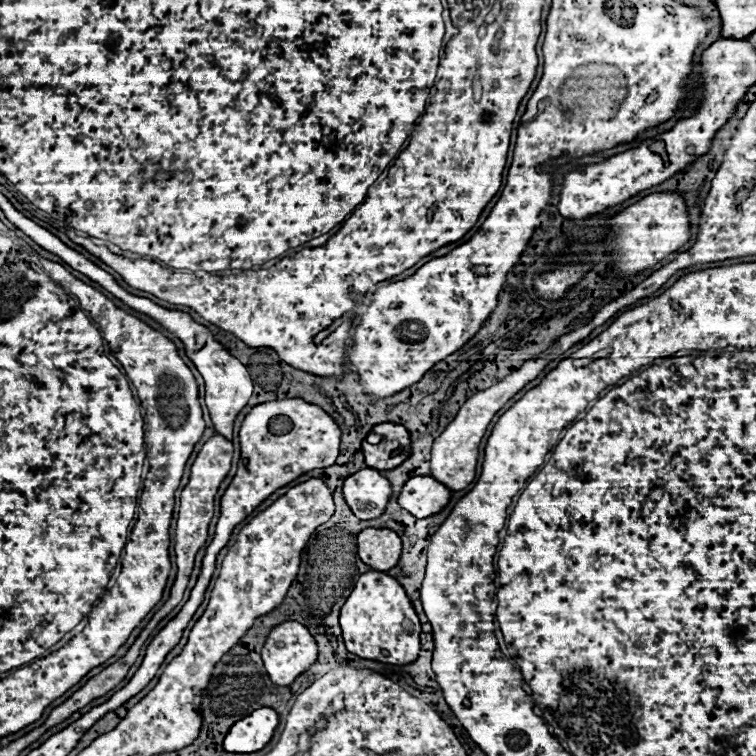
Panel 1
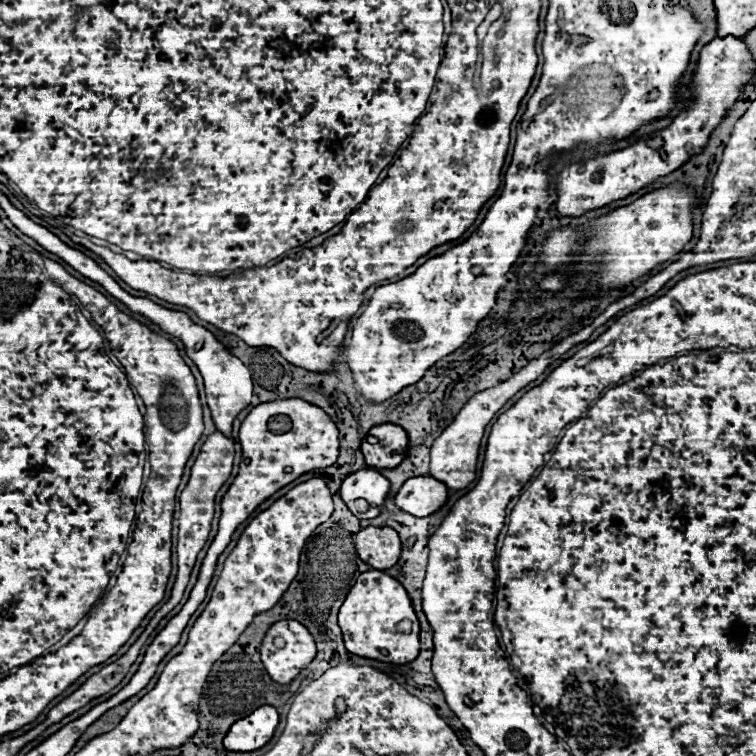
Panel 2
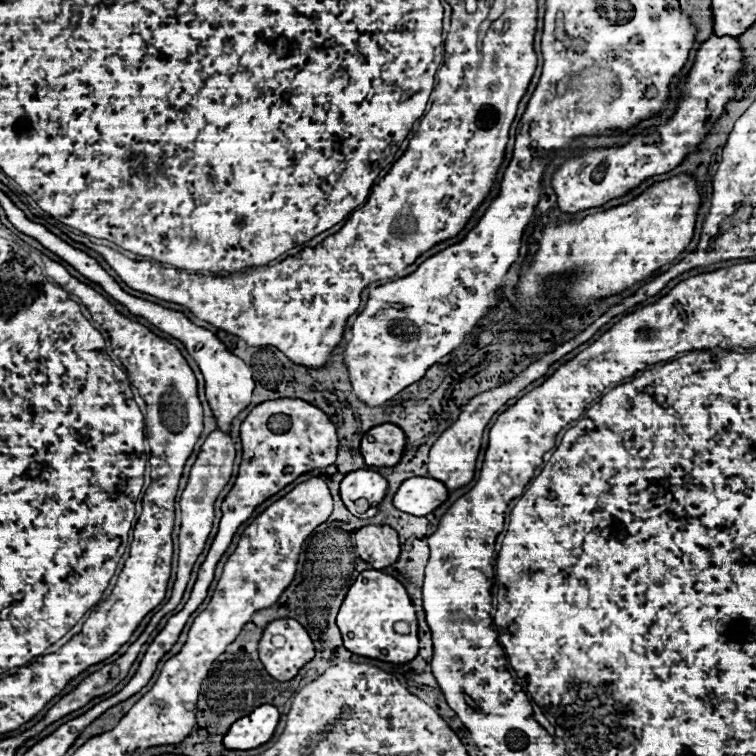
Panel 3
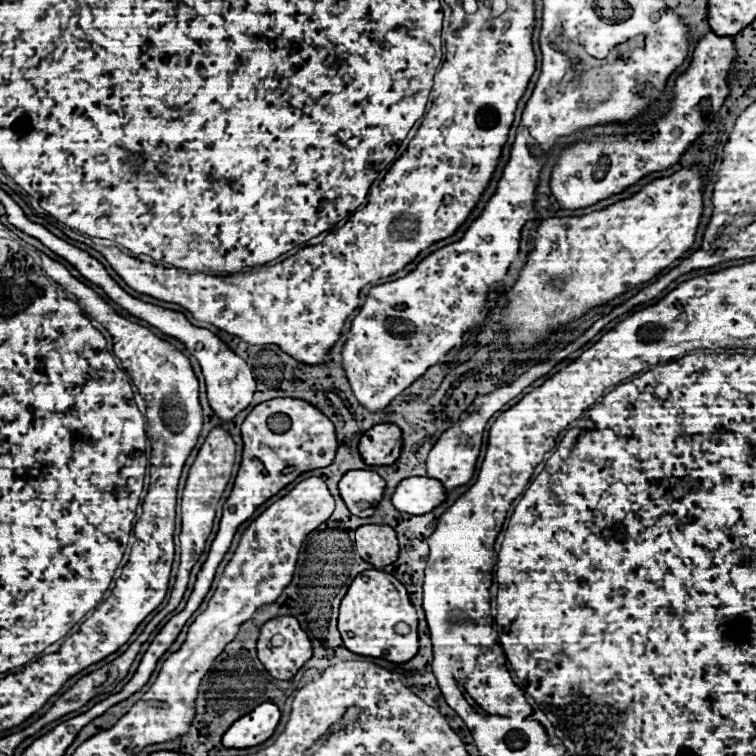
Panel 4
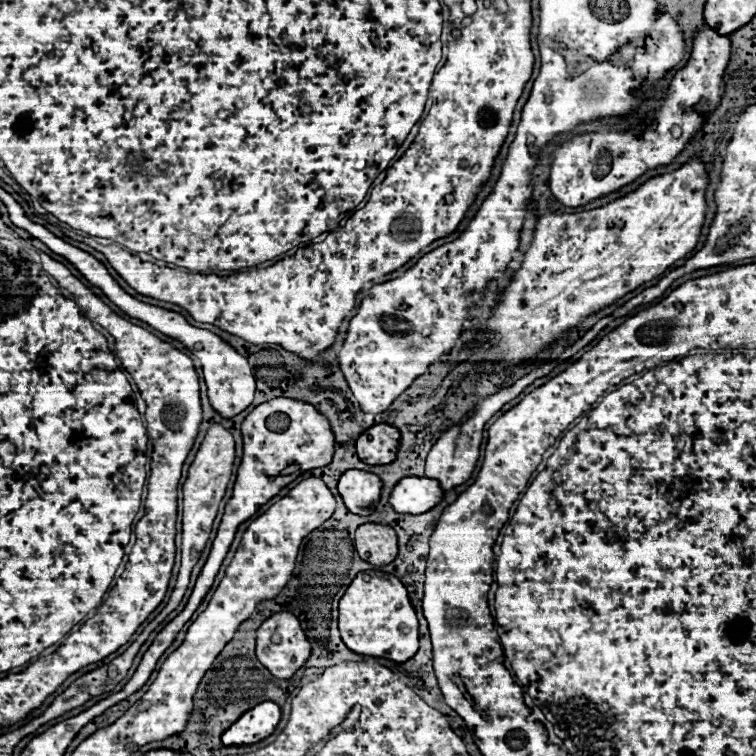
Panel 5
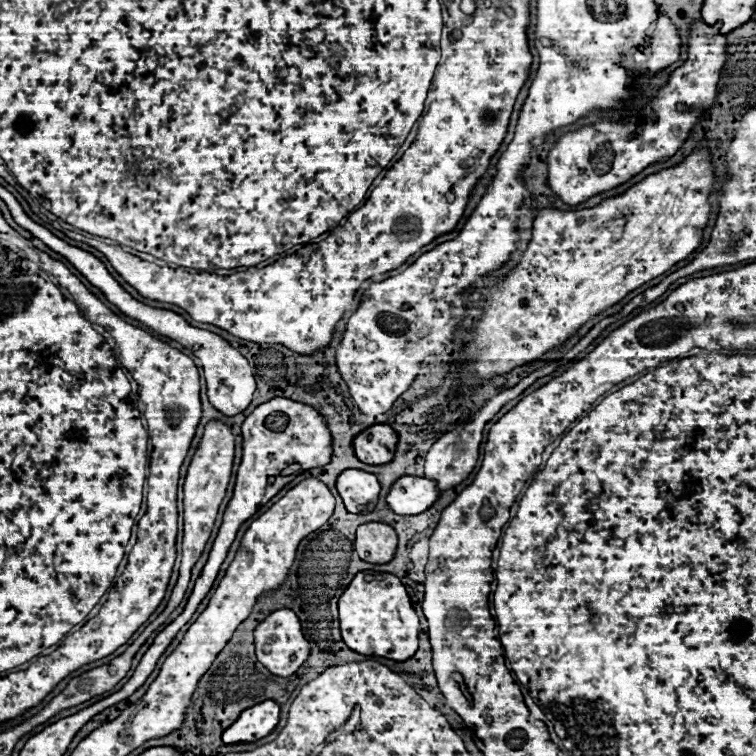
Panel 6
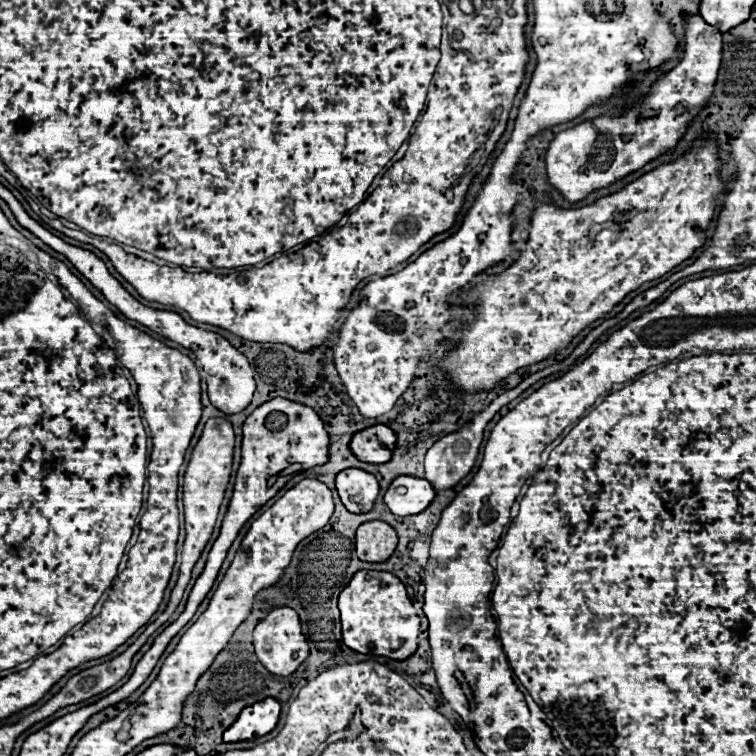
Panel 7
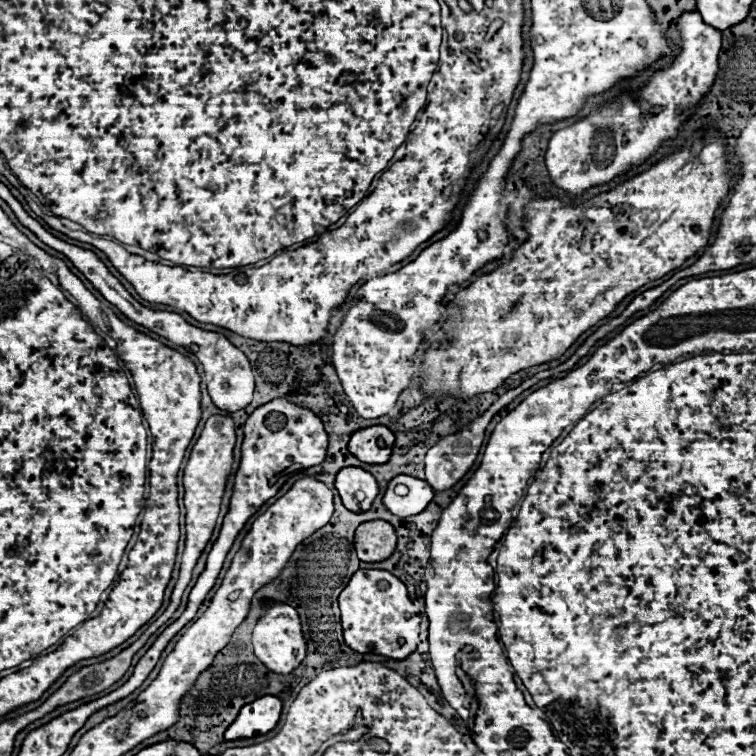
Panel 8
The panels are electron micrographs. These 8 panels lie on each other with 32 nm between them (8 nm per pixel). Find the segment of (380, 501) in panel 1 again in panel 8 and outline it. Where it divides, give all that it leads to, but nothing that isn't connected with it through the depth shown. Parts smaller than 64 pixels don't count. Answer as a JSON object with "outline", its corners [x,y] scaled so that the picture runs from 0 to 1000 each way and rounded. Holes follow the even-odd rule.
{"outline":[[[463,616],[447,624],[444,648],[460,675],[484,677],[500,653],[500,640],[489,624]]]}

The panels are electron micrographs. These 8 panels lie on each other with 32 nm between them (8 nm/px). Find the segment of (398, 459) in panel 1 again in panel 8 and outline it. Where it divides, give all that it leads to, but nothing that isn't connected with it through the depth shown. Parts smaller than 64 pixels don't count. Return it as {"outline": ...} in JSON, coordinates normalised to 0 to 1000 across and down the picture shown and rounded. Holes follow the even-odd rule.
{"outline":[[[489,563],[466,574],[460,585],[463,598],[484,614],[508,614],[516,608],[521,593],[521,574],[511,563]]]}

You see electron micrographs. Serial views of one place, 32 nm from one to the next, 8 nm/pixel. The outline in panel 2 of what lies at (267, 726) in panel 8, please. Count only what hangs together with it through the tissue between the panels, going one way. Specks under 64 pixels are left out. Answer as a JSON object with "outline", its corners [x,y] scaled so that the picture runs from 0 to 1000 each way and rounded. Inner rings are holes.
{"outline":[[[347,934],[331,947],[310,955],[296,976],[302,995],[333,995],[354,984],[368,960],[368,942],[360,934]]]}

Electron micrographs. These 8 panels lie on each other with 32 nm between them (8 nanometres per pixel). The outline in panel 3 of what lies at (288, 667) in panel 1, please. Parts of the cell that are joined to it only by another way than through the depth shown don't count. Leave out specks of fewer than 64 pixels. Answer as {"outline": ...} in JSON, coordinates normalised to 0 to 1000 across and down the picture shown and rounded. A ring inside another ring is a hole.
{"outline":[[[373,817],[352,828],[341,862],[352,889],[362,899],[384,902],[397,889],[397,884],[402,884],[405,876],[415,870],[415,849],[397,823],[392,823],[389,817]],[[362,841],[376,844],[376,852],[370,857],[360,852]]]}

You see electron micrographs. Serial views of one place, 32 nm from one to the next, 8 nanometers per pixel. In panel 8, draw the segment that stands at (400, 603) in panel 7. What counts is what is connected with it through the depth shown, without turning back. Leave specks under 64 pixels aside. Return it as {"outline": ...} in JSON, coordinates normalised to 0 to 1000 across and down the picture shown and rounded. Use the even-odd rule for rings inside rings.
{"outline":[[[474,754],[447,791],[455,847],[479,865],[503,865],[521,873],[540,870],[553,852],[556,815],[540,791],[537,775],[511,754]]]}

